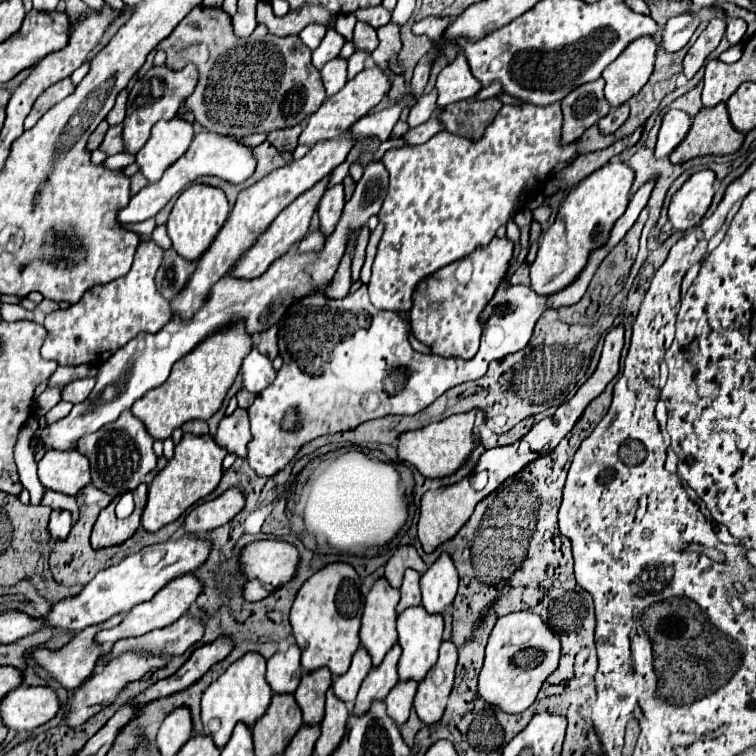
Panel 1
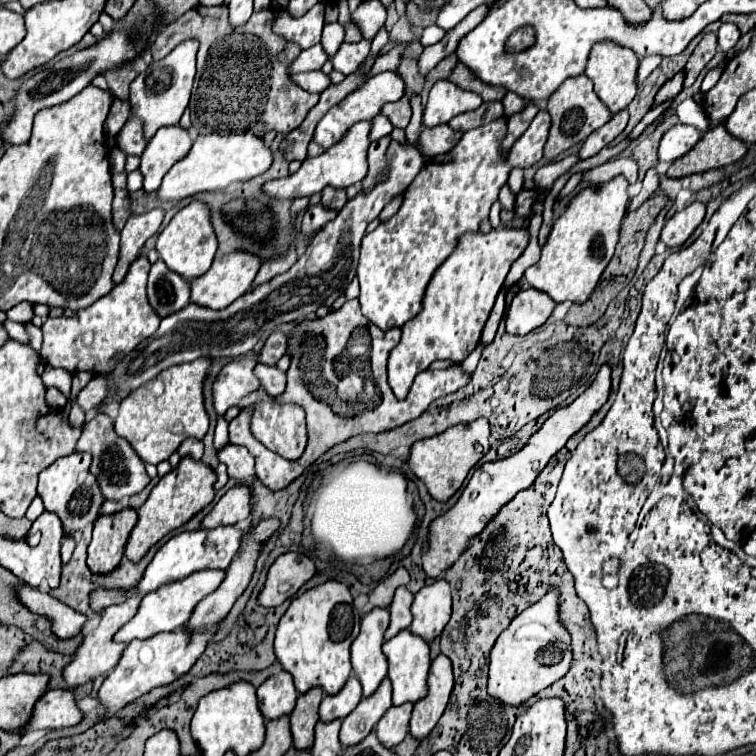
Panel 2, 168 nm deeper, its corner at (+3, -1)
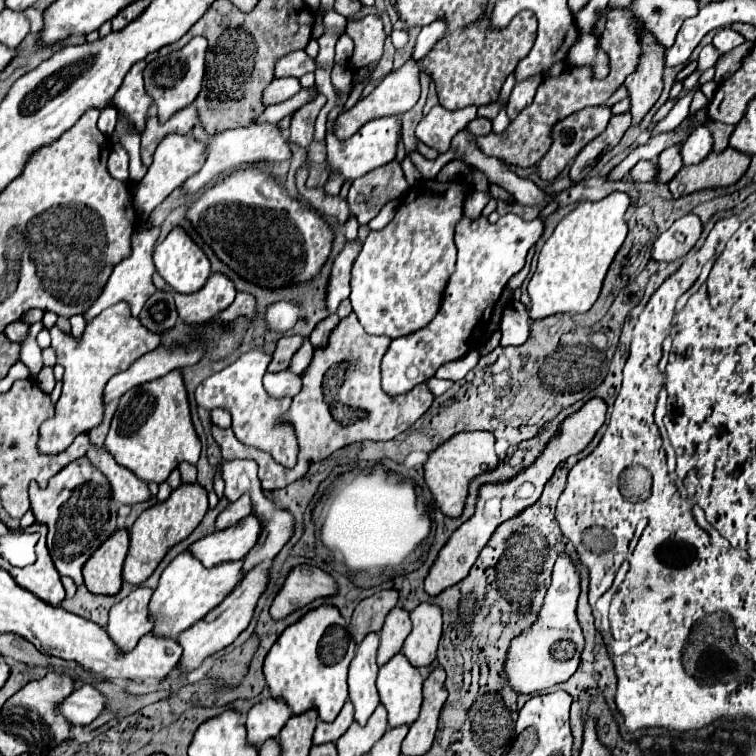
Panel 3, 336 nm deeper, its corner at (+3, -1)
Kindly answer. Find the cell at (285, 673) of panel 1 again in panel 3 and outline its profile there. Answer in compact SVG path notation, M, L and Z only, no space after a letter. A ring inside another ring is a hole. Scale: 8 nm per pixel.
M268 698L264 704L252 706L252 710L248 712L248 720L246 720L248 744L258 748L262 746L262 742L276 738L290 716L292 714L288 706L282 704L282 700Z

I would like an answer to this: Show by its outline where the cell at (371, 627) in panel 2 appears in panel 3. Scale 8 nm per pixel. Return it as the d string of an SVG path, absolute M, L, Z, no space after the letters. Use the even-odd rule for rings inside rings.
M368 634L356 648L356 656L348 672L348 700L354 704L354 720L360 726L368 722L368 718L380 704L376 690L378 642L378 634Z

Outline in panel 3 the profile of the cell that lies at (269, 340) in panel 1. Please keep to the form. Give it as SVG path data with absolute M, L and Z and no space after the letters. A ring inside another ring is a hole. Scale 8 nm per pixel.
M282 336L278 340L278 346L276 346L276 352L274 352L274 358L268 366L268 372L282 372L290 366L290 360L292 356L298 352L298 348L302 346L304 338L302 336Z

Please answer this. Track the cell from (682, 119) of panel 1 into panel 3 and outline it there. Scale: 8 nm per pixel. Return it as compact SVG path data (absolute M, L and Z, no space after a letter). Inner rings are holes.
M700 126L696 128L688 138L686 142L682 144L682 158L684 158L684 164L698 164L702 162L710 152L712 152L712 134L706 126Z

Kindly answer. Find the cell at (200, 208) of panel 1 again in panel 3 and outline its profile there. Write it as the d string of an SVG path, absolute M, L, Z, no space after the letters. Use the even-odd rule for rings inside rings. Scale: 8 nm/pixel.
M174 228L166 240L156 246L154 266L166 284L178 294L198 292L210 276L206 254L182 228Z

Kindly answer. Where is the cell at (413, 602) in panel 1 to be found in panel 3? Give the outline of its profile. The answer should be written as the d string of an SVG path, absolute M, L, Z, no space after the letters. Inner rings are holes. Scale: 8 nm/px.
M394 608L384 622L384 628L380 630L380 648L378 648L378 666L384 666L394 654L402 650L402 644L406 636L410 634L410 616L406 610Z

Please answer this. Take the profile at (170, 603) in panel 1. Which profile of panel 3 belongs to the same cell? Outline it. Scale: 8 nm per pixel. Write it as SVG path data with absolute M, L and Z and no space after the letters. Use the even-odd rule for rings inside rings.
M188 550L178 554L162 572L160 584L150 602L150 618L154 620L154 634L176 638L180 632L188 630L192 624L202 620L210 610L214 610L244 578L244 560L222 562L218 566L206 568Z

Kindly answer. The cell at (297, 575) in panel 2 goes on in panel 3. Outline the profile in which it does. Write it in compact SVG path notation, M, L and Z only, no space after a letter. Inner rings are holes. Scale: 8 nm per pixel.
M298 566L288 574L280 594L270 608L270 614L274 620L282 620L318 598L330 598L336 594L338 584L330 574L314 566Z

